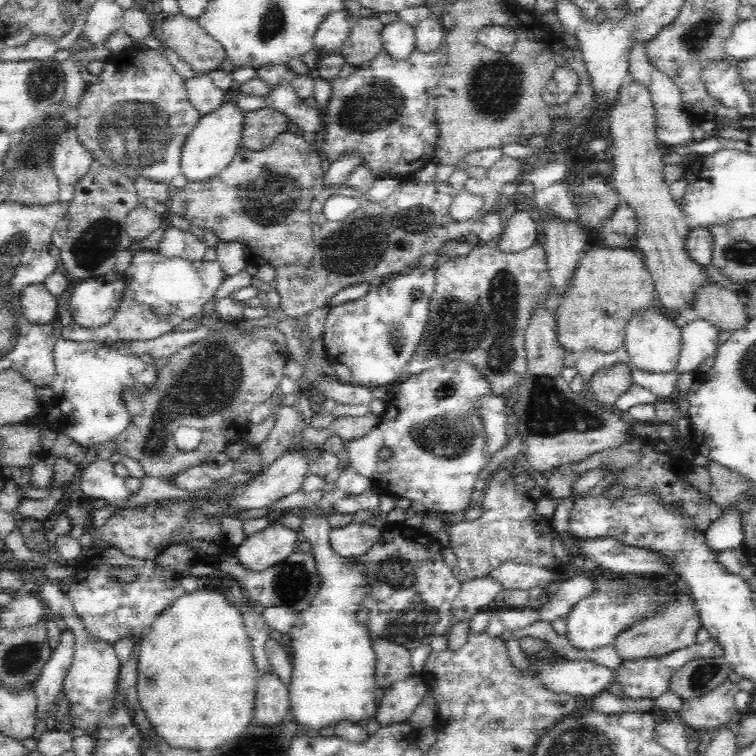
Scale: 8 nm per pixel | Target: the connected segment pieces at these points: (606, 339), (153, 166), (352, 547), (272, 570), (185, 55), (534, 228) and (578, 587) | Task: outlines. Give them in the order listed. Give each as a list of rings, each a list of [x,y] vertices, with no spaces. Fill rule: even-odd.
[[[595,245],[583,252],[568,290],[559,296],[555,313],[558,343],[577,355],[590,349],[614,352],[625,345],[629,318],[652,305],[656,305],[655,286],[641,254],[632,247]]]
[[[130,46],[112,54],[96,84],[89,84],[77,108],[79,119],[76,125],[78,141],[92,153],[92,160],[118,171],[131,179],[144,177],[170,186],[172,178],[181,173],[181,150],[186,137],[201,119],[187,97],[185,80],[177,73],[166,55],[156,49],[142,50]]]
[[[350,523],[348,526],[330,529],[329,544],[342,558],[364,554],[379,539],[381,528],[368,523]]]
[[[294,551],[288,558],[279,562],[276,567],[270,567],[262,572],[244,570],[244,567],[240,568],[238,564],[219,563],[218,569],[222,570],[231,580],[242,584],[242,592],[249,602],[264,608],[284,606],[299,613],[312,604],[314,596],[320,590],[320,573],[316,569],[316,559],[310,551],[306,553]]]
[[[182,14],[169,15],[163,19],[162,24],[162,44],[172,49],[186,64],[192,67],[196,75],[209,74],[221,68],[222,62],[227,57],[224,47],[206,33],[206,31],[193,18],[188,18]]]
[[[516,210],[516,213],[508,220],[508,224],[503,228],[503,234],[498,242],[494,243],[500,251],[506,253],[518,253],[528,250],[534,246],[540,234],[540,224],[522,210]]]
[[[578,574],[565,581],[560,581],[553,589],[546,603],[537,608],[539,617],[544,622],[554,622],[557,618],[567,618],[572,607],[596,591],[595,582],[584,574]]]

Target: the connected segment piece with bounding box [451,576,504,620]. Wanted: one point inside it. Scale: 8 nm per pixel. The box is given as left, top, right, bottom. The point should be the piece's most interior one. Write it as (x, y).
(474, 595)

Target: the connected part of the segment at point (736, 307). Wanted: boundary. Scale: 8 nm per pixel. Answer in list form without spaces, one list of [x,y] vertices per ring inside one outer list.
[[[702,285],[695,294],[692,317],[708,319],[720,331],[736,332],[746,326],[748,314],[735,290],[719,285]]]

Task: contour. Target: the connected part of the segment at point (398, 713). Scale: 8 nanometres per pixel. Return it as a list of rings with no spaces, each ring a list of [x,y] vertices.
[[[421,675],[395,683],[386,690],[382,704],[378,706],[376,721],[381,727],[406,721],[429,692]]]

